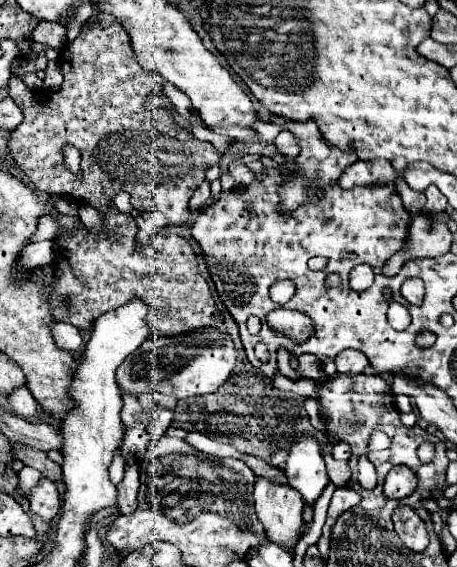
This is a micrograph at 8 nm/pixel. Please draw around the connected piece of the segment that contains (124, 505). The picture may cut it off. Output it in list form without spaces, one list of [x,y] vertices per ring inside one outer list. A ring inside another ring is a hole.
[[[129,465],[125,469],[123,481],[117,485],[119,513],[133,513],[137,509],[137,491],[139,491],[139,465]]]

